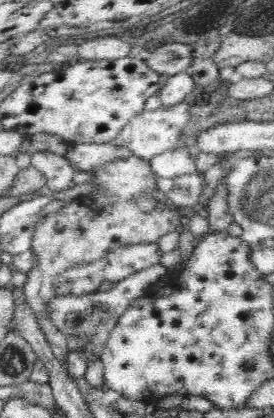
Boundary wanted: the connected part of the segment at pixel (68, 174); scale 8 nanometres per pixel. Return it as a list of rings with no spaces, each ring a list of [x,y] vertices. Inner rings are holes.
[[[49,151],[33,153],[32,166],[45,176],[46,189],[51,194],[68,190],[73,185],[73,163],[65,154],[58,155]]]

